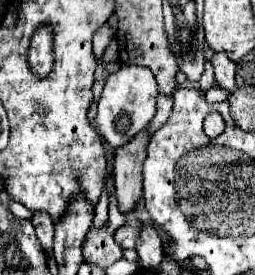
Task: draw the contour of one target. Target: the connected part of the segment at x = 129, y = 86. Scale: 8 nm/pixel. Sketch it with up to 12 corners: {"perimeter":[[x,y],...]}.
{"perimeter":[[148,68],[110,74],[96,122],[112,148],[130,142],[156,112]]}

